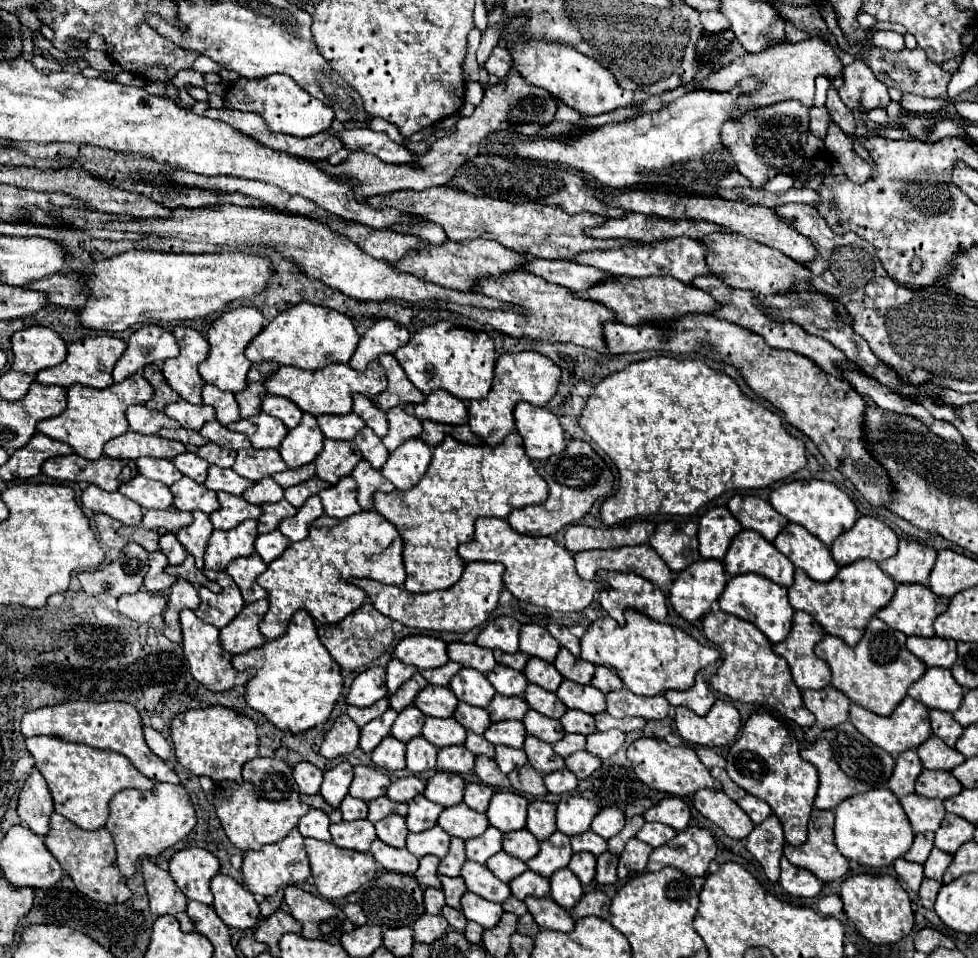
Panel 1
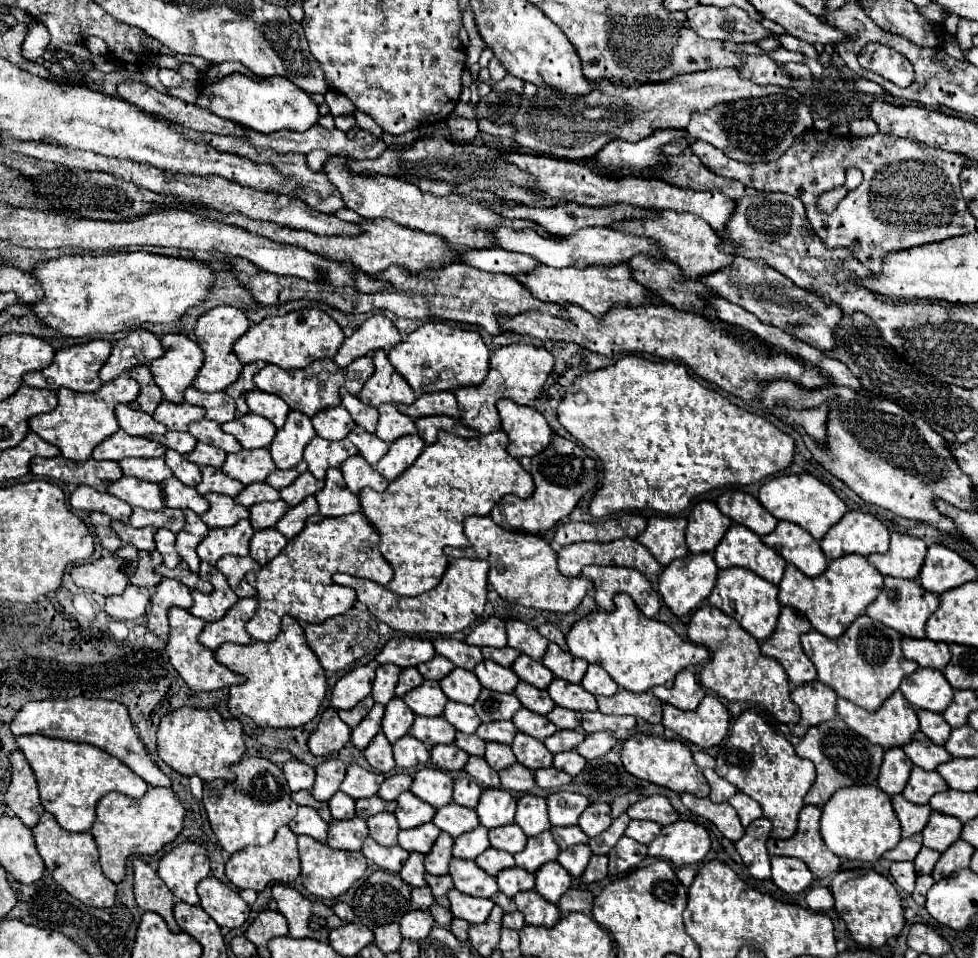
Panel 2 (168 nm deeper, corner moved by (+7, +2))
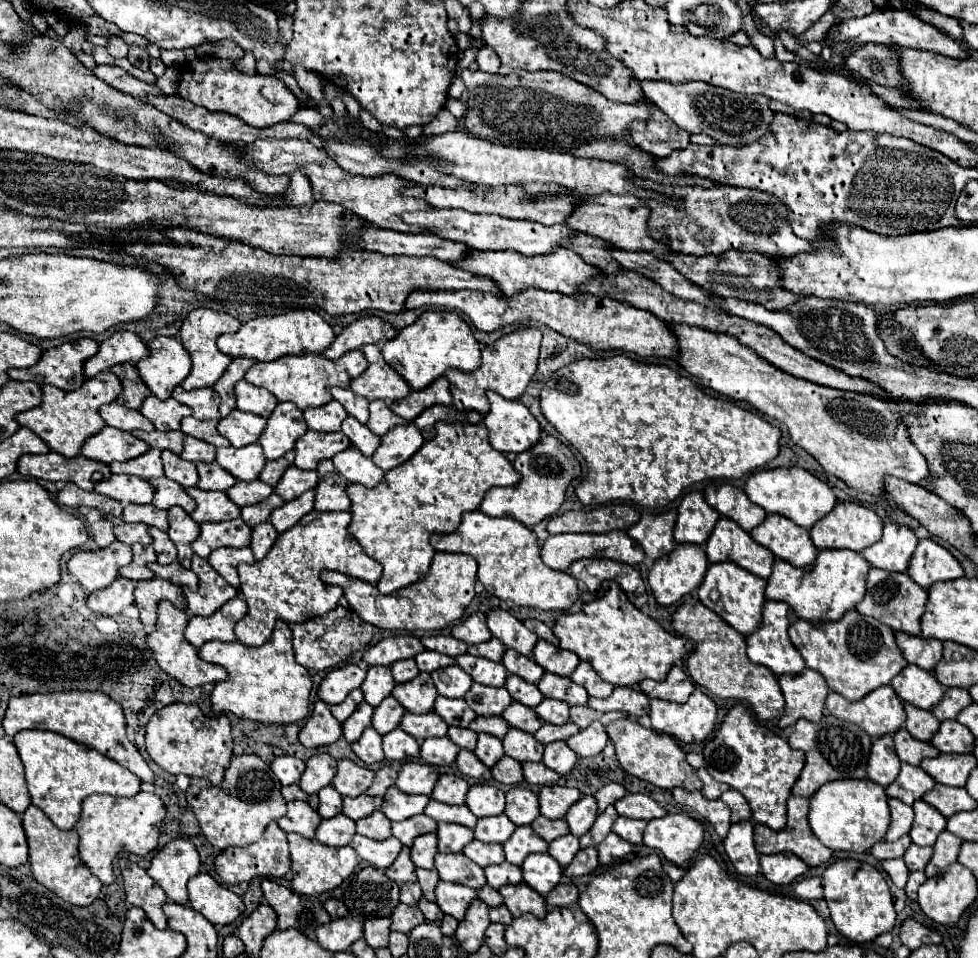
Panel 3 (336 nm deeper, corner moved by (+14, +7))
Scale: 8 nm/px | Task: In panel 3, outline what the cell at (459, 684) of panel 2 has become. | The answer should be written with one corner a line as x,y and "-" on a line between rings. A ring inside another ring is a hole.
450,665
450,667
434,671
432,679
434,679
438,693
444,697
452,697
452,699
464,697
472,685
472,677
466,671
462,671
458,665

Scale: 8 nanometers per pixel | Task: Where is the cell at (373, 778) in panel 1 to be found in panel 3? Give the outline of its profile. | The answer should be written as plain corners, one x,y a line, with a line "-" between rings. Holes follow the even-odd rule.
340,759
332,785
342,797
358,797
366,793
372,779
374,779
374,771
360,767
350,759

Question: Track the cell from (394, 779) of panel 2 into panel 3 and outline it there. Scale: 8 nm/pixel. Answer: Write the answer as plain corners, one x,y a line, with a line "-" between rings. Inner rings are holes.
382,767
382,769
378,769
376,771
376,777
374,777
374,783
370,785
370,789
366,791
368,795
384,795
386,793
386,789
390,787
390,785
394,785
394,781
396,781
396,771
392,769
392,767

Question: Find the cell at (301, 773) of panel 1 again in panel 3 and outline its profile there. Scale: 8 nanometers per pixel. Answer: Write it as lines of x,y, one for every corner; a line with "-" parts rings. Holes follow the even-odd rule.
282,755
272,761
272,771
276,773
276,777
282,785
294,785
300,781
300,777
304,773
304,761
296,759
292,755

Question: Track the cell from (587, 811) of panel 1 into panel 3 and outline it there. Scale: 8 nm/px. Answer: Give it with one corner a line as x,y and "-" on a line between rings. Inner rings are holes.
550,785
542,787
538,793
540,799
540,813
550,819
562,819
570,805
574,805
580,799
580,791
574,787
564,787
564,785

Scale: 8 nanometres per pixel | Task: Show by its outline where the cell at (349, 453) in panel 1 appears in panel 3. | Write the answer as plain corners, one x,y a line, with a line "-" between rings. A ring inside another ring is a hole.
306,431
296,441
296,461
298,469
316,469
318,461
332,459
336,453
350,447
350,439
342,433
320,433
320,431

